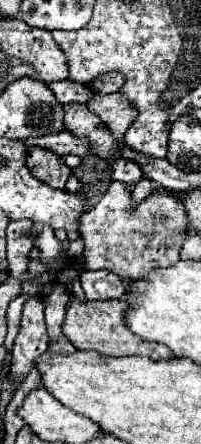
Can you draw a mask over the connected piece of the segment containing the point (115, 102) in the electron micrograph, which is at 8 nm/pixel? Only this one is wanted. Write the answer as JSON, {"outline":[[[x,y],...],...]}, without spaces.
{"outline":[[[106,94],[106,96],[94,96],[88,102],[88,108],[108,126],[110,134],[116,138],[116,150],[122,150],[120,140],[124,138],[124,132],[136,118],[136,110],[120,96],[120,94]]]}

